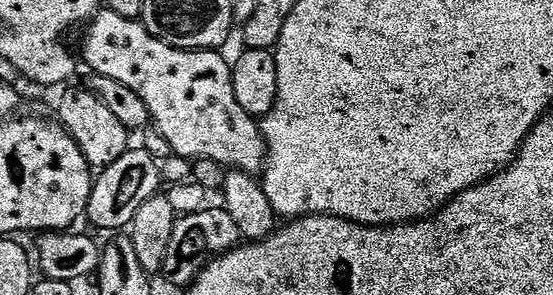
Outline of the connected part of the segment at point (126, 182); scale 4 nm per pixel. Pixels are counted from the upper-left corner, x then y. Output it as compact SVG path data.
M127 150L123 153L123 157L119 157L119 161L100 168L99 174L93 180L85 215L101 231L120 232L117 230L120 227L128 228L133 222L135 213L139 213L139 209L143 209L145 202L158 194L157 182L160 184L162 179L162 164L153 160L151 152Z

